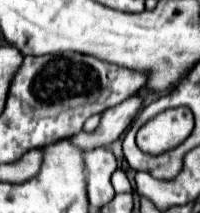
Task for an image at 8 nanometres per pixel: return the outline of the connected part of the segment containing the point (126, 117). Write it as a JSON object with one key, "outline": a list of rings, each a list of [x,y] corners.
{"outline":[[[137,92],[137,94],[129,96],[127,100],[123,100],[121,104],[107,108],[101,114],[101,122],[95,132],[91,132],[91,134],[79,132],[77,136],[71,138],[71,142],[75,146],[79,146],[83,152],[93,150],[93,148],[107,148],[131,126],[133,118],[141,110],[141,106],[143,106],[143,96],[141,96],[141,92]]]}

